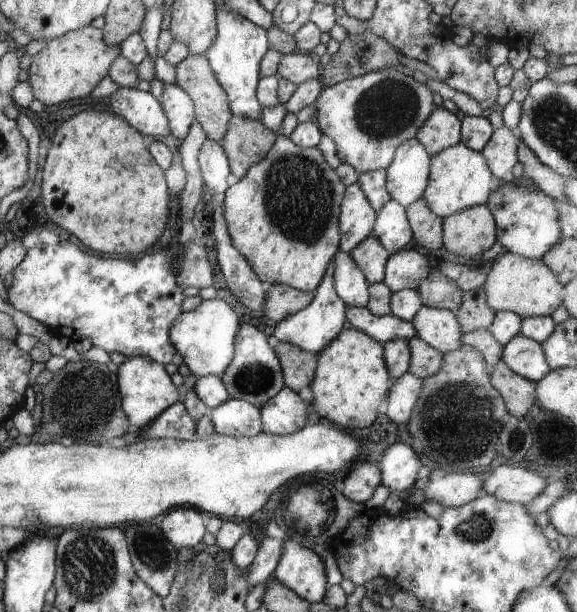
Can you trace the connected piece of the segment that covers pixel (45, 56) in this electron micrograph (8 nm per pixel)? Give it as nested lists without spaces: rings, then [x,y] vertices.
[[[92,25],[51,39],[37,54],[31,57],[28,83],[35,99],[44,105],[61,104],[91,94],[101,78],[107,76],[111,63],[121,54],[121,49],[111,47],[105,41],[103,29]]]

